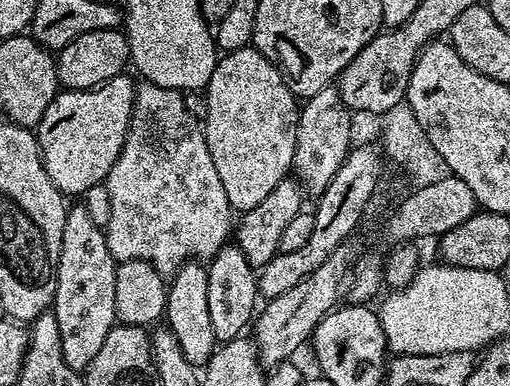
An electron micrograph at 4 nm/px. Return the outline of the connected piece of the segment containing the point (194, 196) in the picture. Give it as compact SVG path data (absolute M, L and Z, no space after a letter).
M144 81L137 86L136 104L128 126L128 136L106 184L110 195L110 219L104 236L112 258L147 259L159 275L171 277L183 264L192 260L211 261L229 242L234 231L234 212L222 189L214 157L206 145L204 128L192 116L185 92L159 87Z

